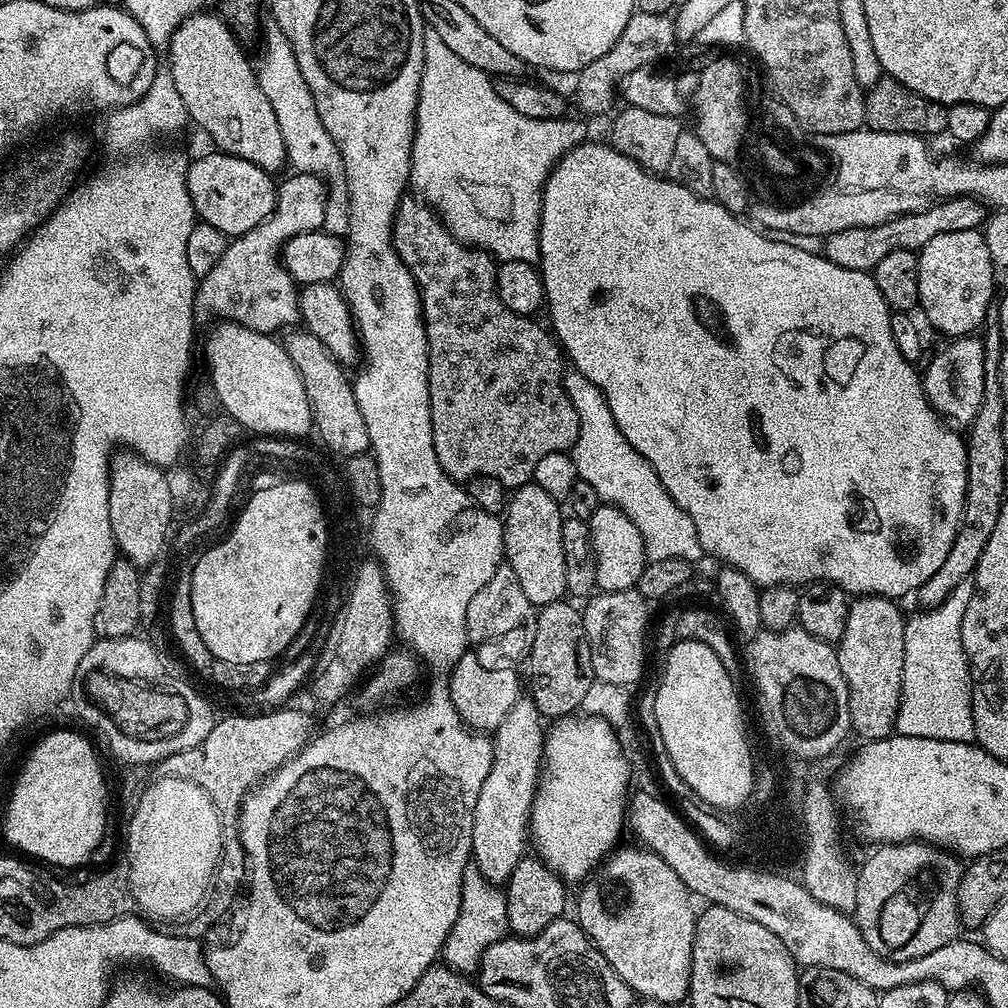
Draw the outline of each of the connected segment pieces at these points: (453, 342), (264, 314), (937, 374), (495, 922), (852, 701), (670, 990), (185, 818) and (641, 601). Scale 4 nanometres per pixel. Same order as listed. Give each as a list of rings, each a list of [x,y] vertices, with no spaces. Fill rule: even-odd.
[[[419,198],[408,199],[401,199],[400,205],[396,207],[396,221],[392,224],[392,245],[395,246],[396,253],[410,270],[416,289],[420,292],[420,311],[424,317],[424,329],[428,339],[428,393],[430,394],[434,454],[438,454],[438,462],[446,475],[457,482],[467,482],[474,476],[498,476],[506,481],[509,489],[521,488],[523,484],[532,480],[534,466],[538,466],[538,461],[546,458],[546,454],[568,452],[576,445],[580,419],[578,410],[574,410],[574,402],[570,402],[564,389],[566,357],[559,343],[554,339],[553,333],[545,325],[544,329],[542,325],[535,324],[537,321],[533,317],[519,316],[514,314],[514,310],[502,306],[502,298],[498,298],[496,289],[497,261],[480,248],[473,248],[454,239],[436,209],[428,207]]]
[[[314,174],[291,175],[279,181],[272,214],[254,226],[254,230],[235,237],[226,254],[218,258],[218,266],[199,281],[196,303],[201,313],[209,312],[220,316],[216,318],[221,321],[269,334],[279,333],[279,328],[291,329],[295,325],[292,323],[300,320],[300,293],[296,281],[284,268],[284,243],[303,232],[321,231],[329,189]]]
[[[973,334],[949,339],[947,343],[948,345],[932,361],[927,361],[928,369],[923,369],[924,393],[932,403],[932,409],[945,421],[953,425],[969,426],[974,422],[979,407],[982,406],[985,385],[983,342],[979,335]]]
[[[475,866],[468,867],[462,878],[462,902],[458,906],[458,918],[454,918],[454,926],[444,943],[443,963],[453,972],[475,973],[480,967],[482,954],[486,954],[494,942],[505,939],[509,932],[503,891],[491,884]]]
[[[860,596],[848,605],[846,630],[838,641],[836,657],[838,666],[846,678],[848,705],[850,706],[851,731],[861,736],[861,741],[881,740],[893,735],[900,695],[902,694],[902,670],[904,669],[904,626],[905,613],[895,599],[887,596]]]
[[[643,846],[635,847],[621,847],[613,851],[612,855],[579,885],[580,897],[577,900],[575,897],[574,900],[574,919],[580,929],[590,937],[592,945],[616,971],[618,978],[622,978],[622,982],[626,982],[637,997],[672,1006],[679,1000],[684,1002],[688,999],[698,908],[692,905],[694,897],[682,882],[682,878],[678,878],[678,874],[674,874],[674,870],[666,866],[663,858]]]
[[[175,774],[160,778],[140,792],[135,801],[136,809],[128,820],[128,836],[122,844],[128,848],[128,888],[132,888],[132,904],[140,912],[148,912],[148,922],[154,918],[183,918],[194,914],[194,906],[202,899],[203,887],[208,883],[220,852],[220,830],[216,820],[216,807],[204,797],[204,790],[197,784]]]
[[[635,588],[617,592],[600,592],[583,605],[584,643],[588,646],[592,675],[602,683],[633,686],[644,672],[644,655],[648,652],[649,601]]]

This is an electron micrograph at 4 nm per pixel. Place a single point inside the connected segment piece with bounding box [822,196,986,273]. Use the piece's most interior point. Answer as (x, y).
(861, 249)

